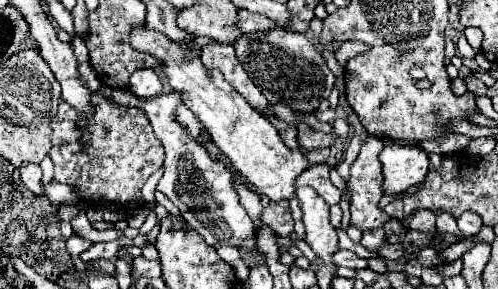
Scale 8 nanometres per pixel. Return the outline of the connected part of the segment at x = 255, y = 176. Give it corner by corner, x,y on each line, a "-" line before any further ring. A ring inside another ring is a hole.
139,27
131,33
131,47
151,53
163,61
163,71
169,79
169,85
175,91
185,91
185,105
195,113
195,117
207,127
213,143
227,155
233,167
247,179
257,193
267,195
271,201
291,199
295,195
295,177
305,171
309,161
303,153
289,149
275,125
271,125
263,115
259,115
237,91
223,83
219,71
207,71
199,61
199,51
195,51
193,37
189,35
187,47
171,43
159,31

